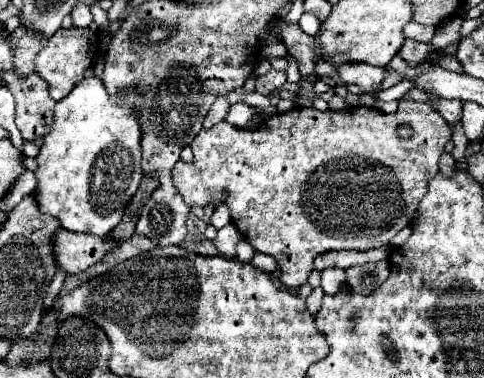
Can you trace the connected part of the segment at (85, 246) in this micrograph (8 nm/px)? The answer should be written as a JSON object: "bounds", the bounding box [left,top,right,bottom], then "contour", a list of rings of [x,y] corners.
{"bounds":[54,228,116,274],"contour":[[[62,228],[54,240],[54,254],[58,266],[62,266],[68,274],[80,274],[104,258],[114,246],[116,242],[108,236],[98,238],[92,234],[76,234]]]}

